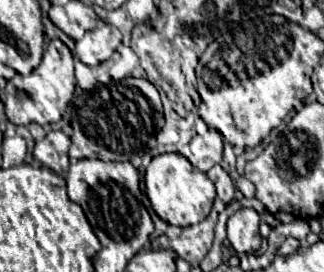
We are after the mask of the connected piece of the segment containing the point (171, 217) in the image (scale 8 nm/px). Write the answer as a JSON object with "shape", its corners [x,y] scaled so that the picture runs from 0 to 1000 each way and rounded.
{"shape":[[[549,563],[481,570],[451,621],[444,673],[451,673],[451,717],[457,717],[481,790],[549,835],[605,827],[623,805],[636,805],[654,768],[660,724],[667,724],[660,673],[642,658],[642,643],[611,629],[605,614],[593,614],[586,592]]]}

